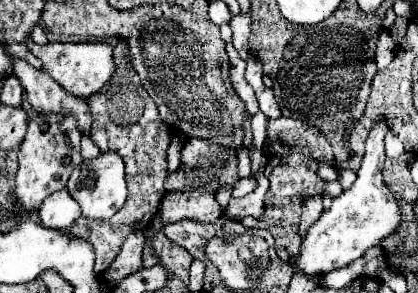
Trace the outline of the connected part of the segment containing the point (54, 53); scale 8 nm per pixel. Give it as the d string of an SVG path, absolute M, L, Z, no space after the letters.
M32 35L27 38L30 51L43 61L43 71L47 71L53 81L57 81L67 93L89 97L99 91L113 75L113 47L107 43L49 43L49 45L36 45Z

